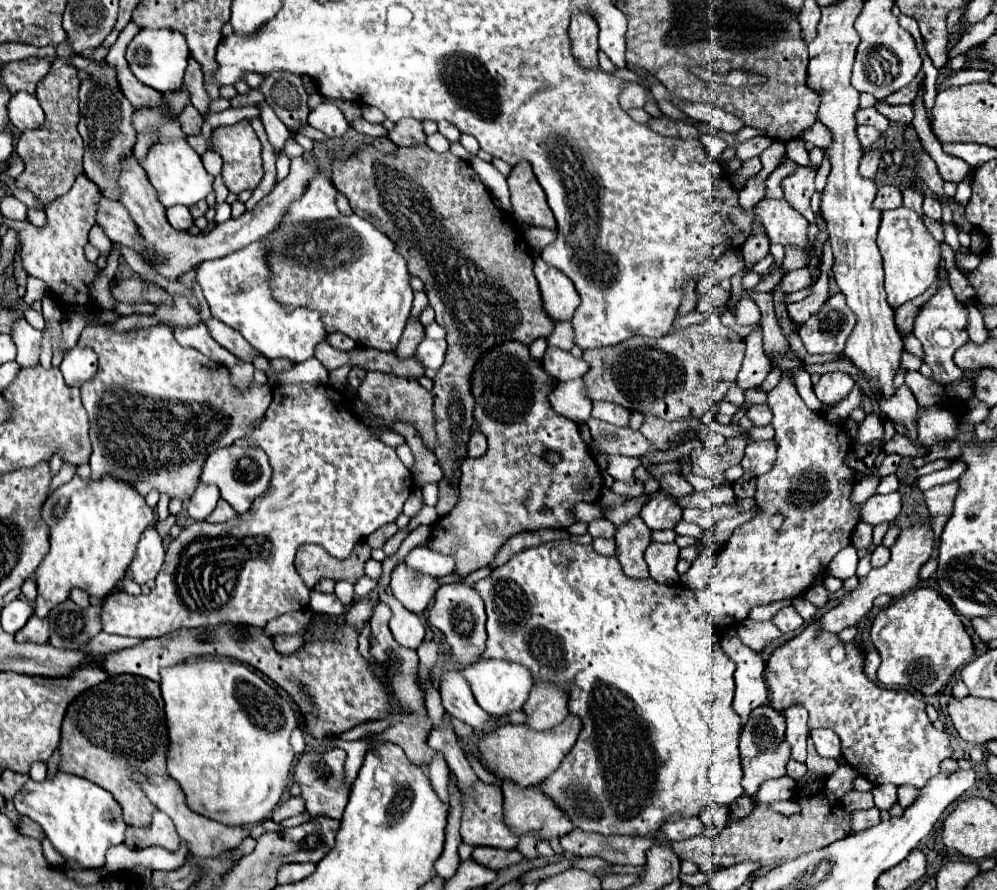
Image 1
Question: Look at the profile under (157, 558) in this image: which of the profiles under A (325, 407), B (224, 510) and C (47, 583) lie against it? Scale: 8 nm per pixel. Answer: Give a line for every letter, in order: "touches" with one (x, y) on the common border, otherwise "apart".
A: touches (161, 565)
B: apart
C: touches (137, 544)

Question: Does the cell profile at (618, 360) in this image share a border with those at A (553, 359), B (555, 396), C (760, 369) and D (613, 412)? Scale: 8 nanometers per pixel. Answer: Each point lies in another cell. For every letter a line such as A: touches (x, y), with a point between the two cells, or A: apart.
A: touches (588, 365)
B: touches (584, 391)
C: touches (742, 361)
D: touches (614, 403)

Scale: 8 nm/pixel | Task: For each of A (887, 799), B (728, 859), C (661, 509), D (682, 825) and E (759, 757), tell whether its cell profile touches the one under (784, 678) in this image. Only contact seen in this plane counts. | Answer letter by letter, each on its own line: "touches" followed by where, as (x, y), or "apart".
A: touches (886, 783)
B: touches (853, 767)
C: apart
D: apart
E: touches (773, 708)

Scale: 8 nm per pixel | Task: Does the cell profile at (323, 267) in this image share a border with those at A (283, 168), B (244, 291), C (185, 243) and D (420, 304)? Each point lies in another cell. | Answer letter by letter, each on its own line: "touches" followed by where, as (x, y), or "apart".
A: apart
B: touches (278, 302)
C: touches (270, 232)
D: touches (411, 306)

